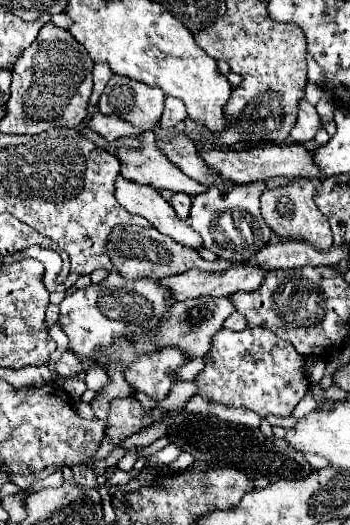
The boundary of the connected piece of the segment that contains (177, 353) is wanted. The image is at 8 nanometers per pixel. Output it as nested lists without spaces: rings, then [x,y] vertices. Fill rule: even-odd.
[[[165,346],[157,352],[137,356],[137,360],[123,370],[123,376],[133,390],[145,392],[155,402],[161,402],[169,396],[173,384],[179,382],[175,370],[187,362],[189,356],[179,348]]]

